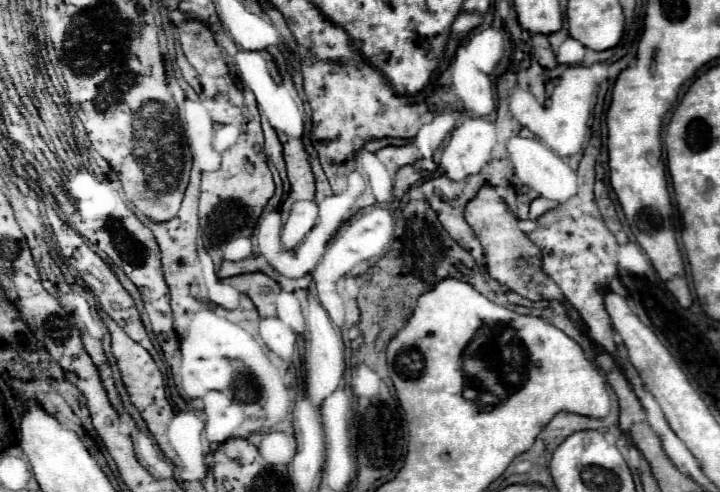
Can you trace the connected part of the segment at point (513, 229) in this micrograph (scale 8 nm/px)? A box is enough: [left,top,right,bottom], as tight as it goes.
[464,186,586,332]

